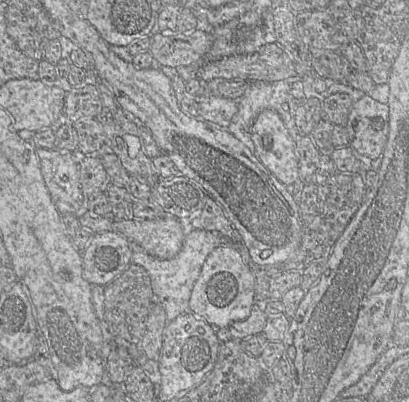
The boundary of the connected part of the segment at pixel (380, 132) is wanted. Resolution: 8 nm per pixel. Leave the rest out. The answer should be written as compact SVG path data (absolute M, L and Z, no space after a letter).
M365 95L354 102L346 125L351 148L371 161L382 157L389 134L389 106Z

